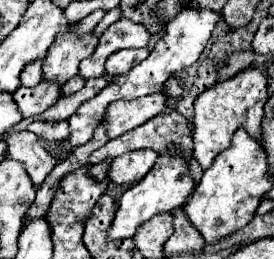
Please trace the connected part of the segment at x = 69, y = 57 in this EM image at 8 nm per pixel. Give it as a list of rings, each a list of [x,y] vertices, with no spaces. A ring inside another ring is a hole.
[[[66,30],[56,38],[54,46],[44,58],[44,78],[56,78],[58,84],[68,82],[72,76],[78,74],[78,64],[94,52],[96,44],[98,38],[94,34],[74,36],[70,30]]]

